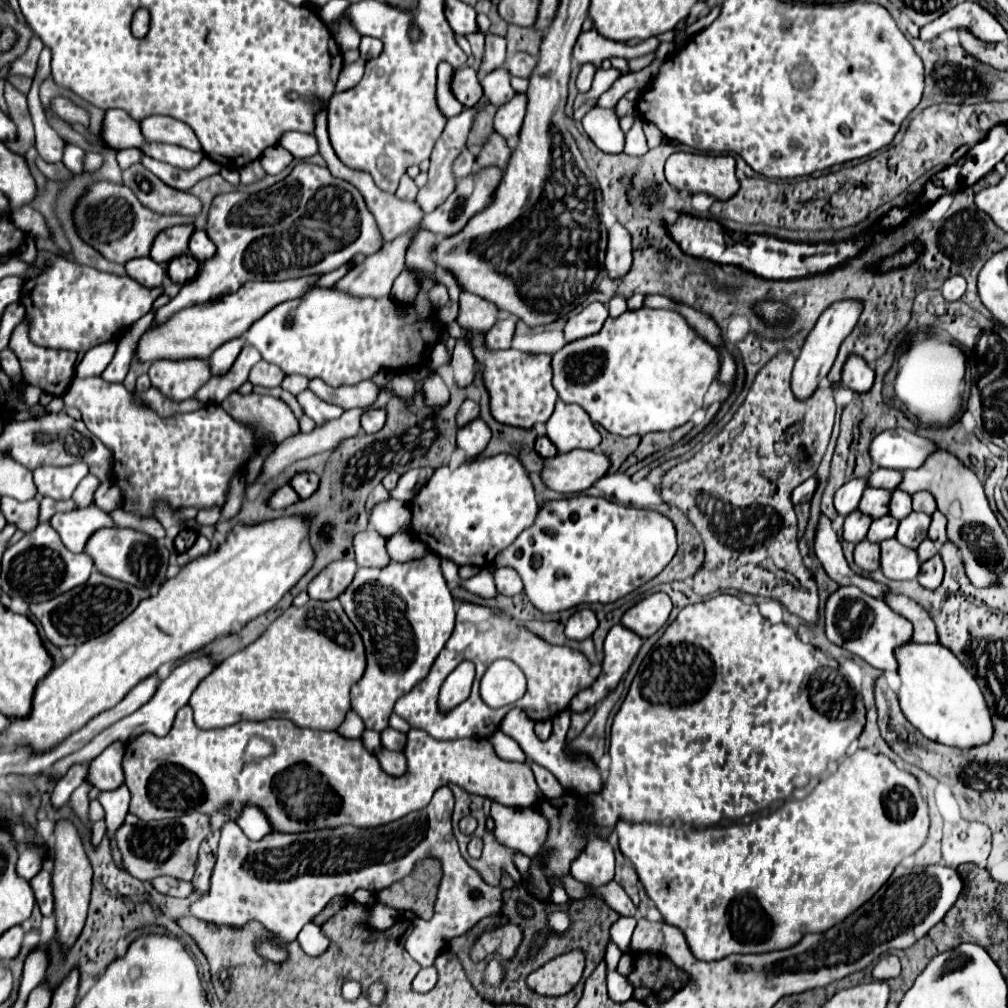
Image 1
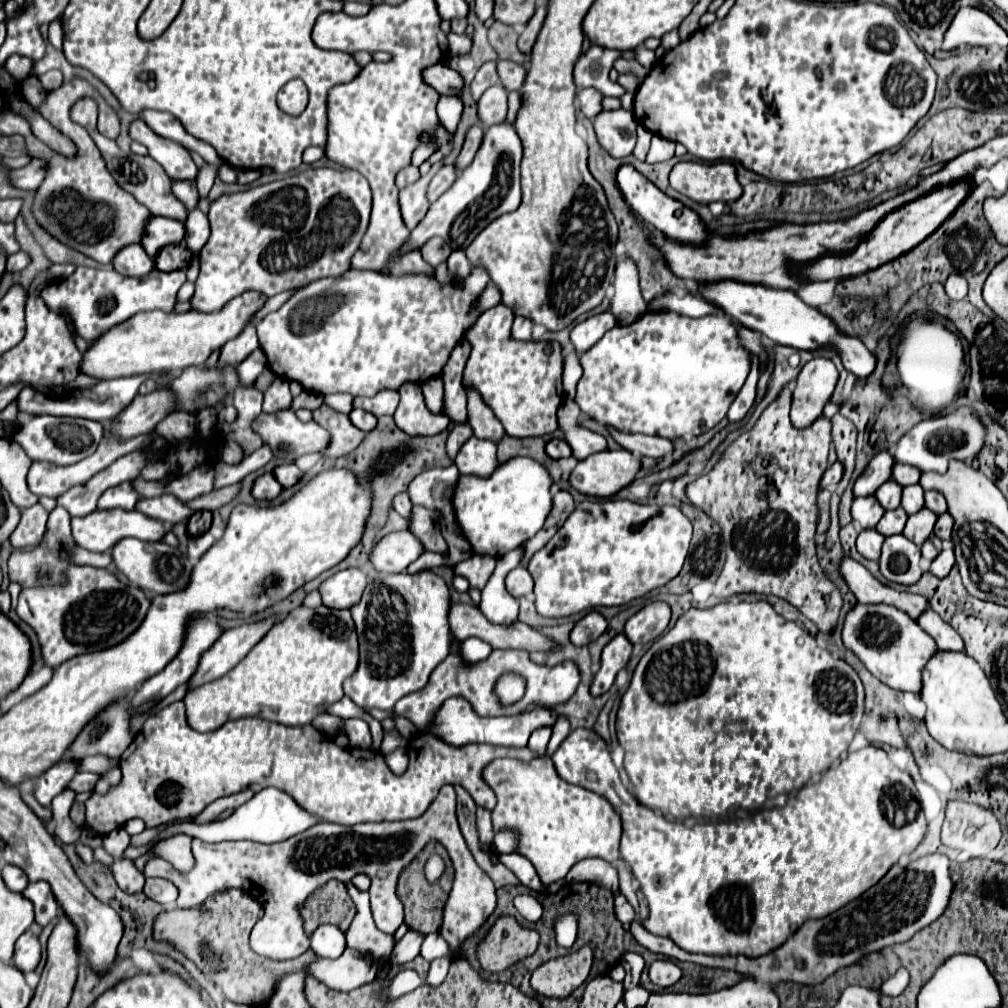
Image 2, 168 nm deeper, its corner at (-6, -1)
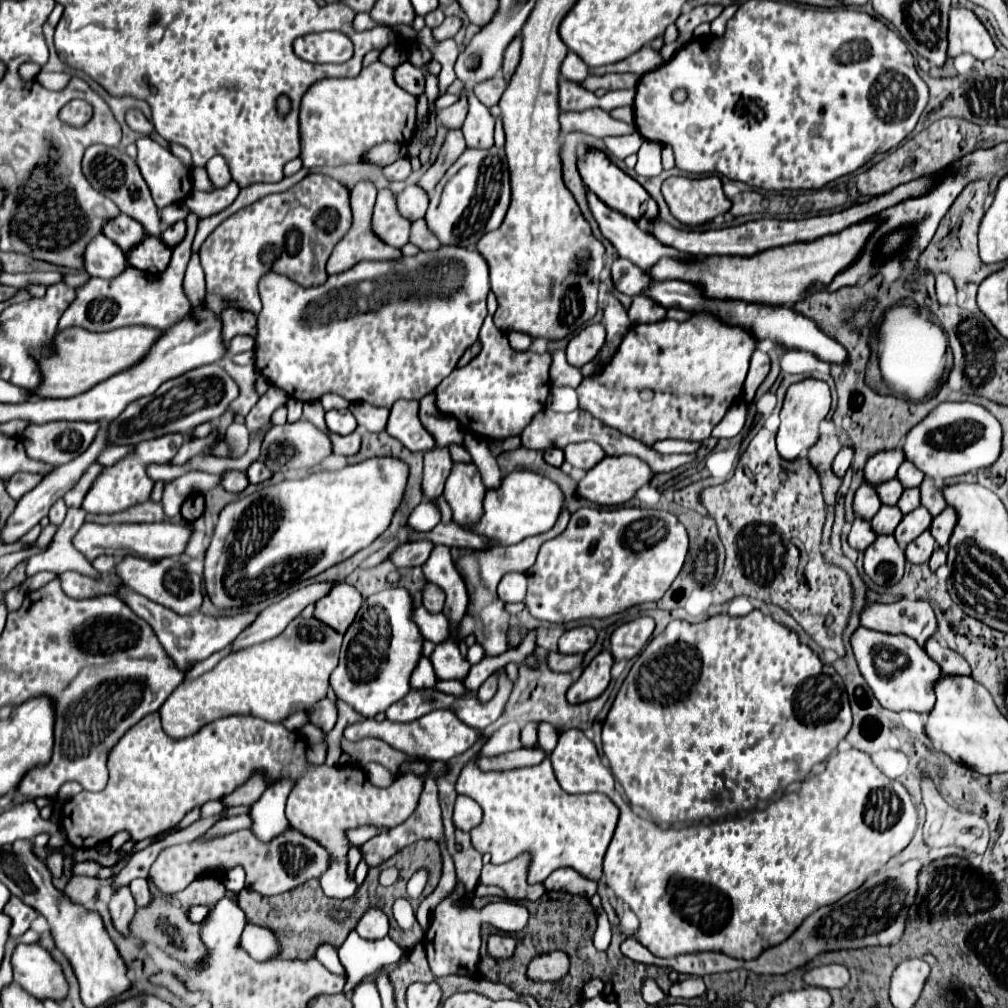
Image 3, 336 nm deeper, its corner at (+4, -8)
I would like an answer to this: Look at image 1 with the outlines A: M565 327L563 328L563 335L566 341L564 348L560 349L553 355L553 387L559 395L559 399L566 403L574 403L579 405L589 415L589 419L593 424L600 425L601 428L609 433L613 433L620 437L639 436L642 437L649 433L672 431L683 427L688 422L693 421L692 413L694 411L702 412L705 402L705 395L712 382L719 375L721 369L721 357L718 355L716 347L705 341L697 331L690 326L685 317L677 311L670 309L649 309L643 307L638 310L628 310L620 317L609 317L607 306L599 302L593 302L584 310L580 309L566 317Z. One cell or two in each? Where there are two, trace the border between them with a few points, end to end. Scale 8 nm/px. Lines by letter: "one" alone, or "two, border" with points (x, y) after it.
A: two, border (608, 315), (601, 328), (594, 334), (572, 340), (566, 344)

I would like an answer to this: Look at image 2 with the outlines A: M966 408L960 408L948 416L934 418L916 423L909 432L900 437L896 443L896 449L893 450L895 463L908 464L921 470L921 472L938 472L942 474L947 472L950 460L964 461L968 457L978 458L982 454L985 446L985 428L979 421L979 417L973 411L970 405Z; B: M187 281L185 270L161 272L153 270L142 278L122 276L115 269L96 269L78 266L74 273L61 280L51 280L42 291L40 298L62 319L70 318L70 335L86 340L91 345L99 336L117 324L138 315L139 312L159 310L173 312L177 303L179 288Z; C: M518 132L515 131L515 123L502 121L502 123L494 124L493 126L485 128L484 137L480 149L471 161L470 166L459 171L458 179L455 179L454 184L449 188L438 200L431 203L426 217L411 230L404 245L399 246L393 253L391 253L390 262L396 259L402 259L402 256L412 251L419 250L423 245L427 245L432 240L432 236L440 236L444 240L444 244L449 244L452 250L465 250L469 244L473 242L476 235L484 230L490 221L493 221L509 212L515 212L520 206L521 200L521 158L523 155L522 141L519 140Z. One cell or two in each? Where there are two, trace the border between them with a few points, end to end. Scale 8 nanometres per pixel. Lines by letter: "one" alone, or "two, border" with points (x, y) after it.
A: one
B: one
C: one

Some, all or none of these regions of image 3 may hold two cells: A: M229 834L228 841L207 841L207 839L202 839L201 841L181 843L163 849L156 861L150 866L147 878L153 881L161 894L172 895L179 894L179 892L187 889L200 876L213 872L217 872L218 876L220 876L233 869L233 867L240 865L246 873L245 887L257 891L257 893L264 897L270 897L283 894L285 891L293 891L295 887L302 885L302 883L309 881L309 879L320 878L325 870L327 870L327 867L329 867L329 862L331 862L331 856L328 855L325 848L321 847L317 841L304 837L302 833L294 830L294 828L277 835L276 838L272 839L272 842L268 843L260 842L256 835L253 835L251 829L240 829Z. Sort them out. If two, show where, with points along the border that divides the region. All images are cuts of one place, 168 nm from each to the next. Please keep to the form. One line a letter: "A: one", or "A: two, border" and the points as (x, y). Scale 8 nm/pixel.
A: one

